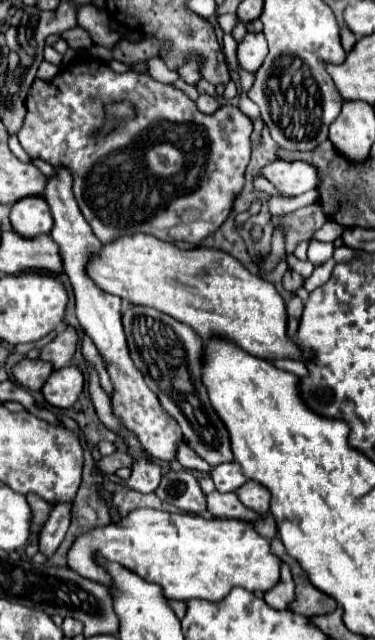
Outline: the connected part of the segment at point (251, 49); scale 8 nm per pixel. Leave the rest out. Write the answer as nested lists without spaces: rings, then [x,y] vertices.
[[[247,33],[237,47],[239,65],[251,73],[255,73],[261,67],[265,55],[267,55],[267,43],[263,33]]]

